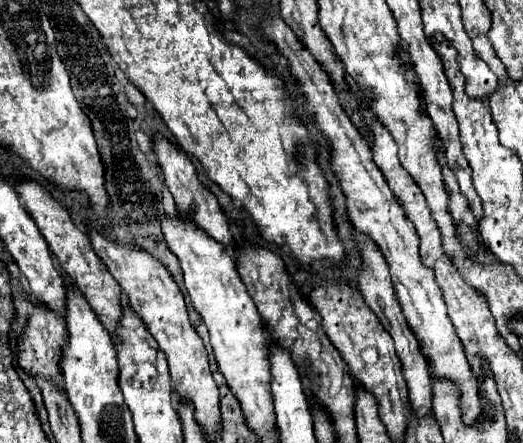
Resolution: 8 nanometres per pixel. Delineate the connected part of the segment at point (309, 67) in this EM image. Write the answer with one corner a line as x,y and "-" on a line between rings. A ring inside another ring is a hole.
281,16
273,18
263,26
263,34
267,40
271,40
281,54
285,54
289,62
291,76
297,80
301,90
305,92
309,100
309,110
315,114
319,128
323,134
329,136
333,144
331,152
331,164
333,170
341,182
341,188
347,196
347,208
349,218
357,232
369,236
375,240
375,244
381,248
389,272
391,272
391,284
397,294
397,300
401,304
403,316
415,334
421,354
429,362
429,374
433,378
443,378
453,382
459,388
459,408
463,412
463,422
467,426
479,426
481,418
481,400
477,390
477,378
473,376
465,354
461,340
455,332
455,326
451,324
451,318
447,316
447,306
441,296
441,288
435,282
433,268
425,266
419,258
419,240
417,232
413,232
413,224
409,224
409,218
405,216
405,210
401,208
399,200
393,196
391,188
385,184
385,178
377,164
373,164
373,156
369,150
367,140
357,132
357,128
351,124
349,116
339,104
339,98
331,86
331,80
325,72
321,72
321,66
317,60
303,48
303,44
295,38
293,30
281,20

